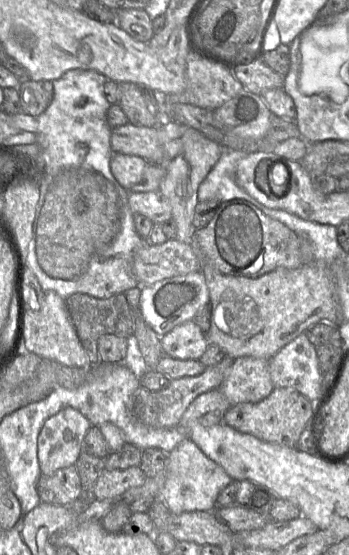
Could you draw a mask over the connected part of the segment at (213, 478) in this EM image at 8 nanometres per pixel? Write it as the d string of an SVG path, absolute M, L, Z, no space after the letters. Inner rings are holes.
M185 439L167 454L165 483L160 498L173 514L191 511L213 511L220 491L233 480L226 471L210 459L193 441Z

